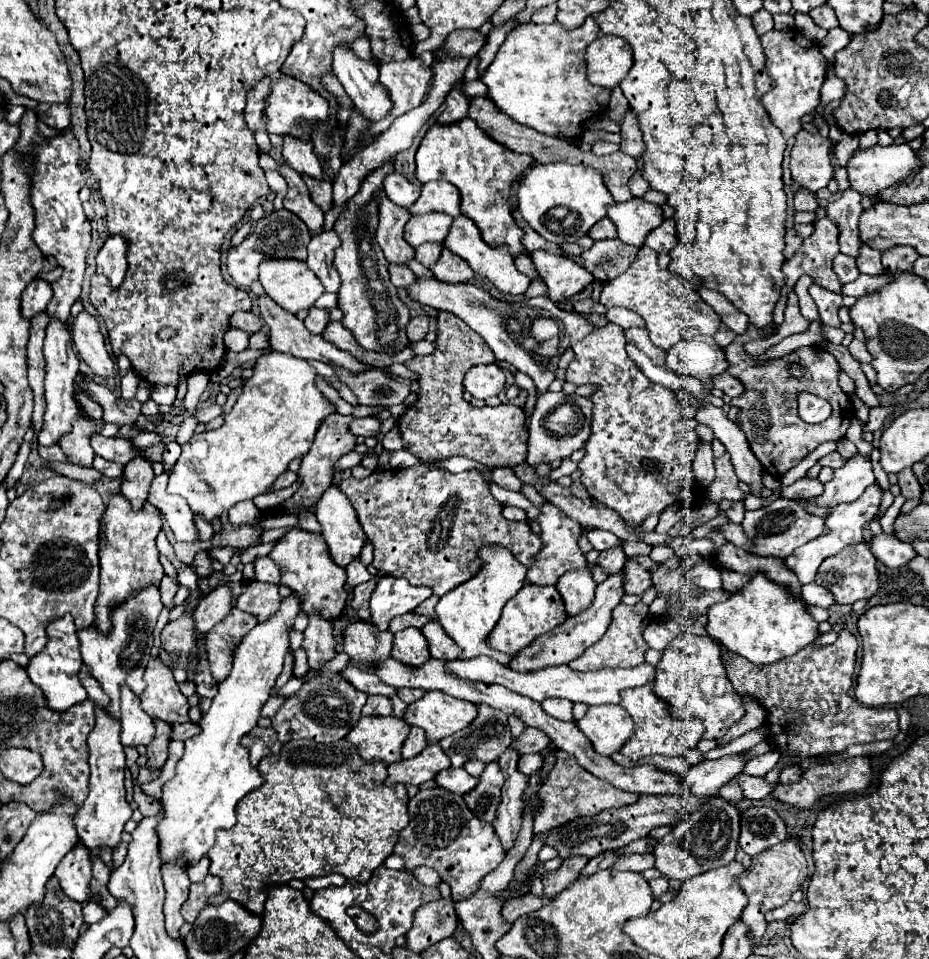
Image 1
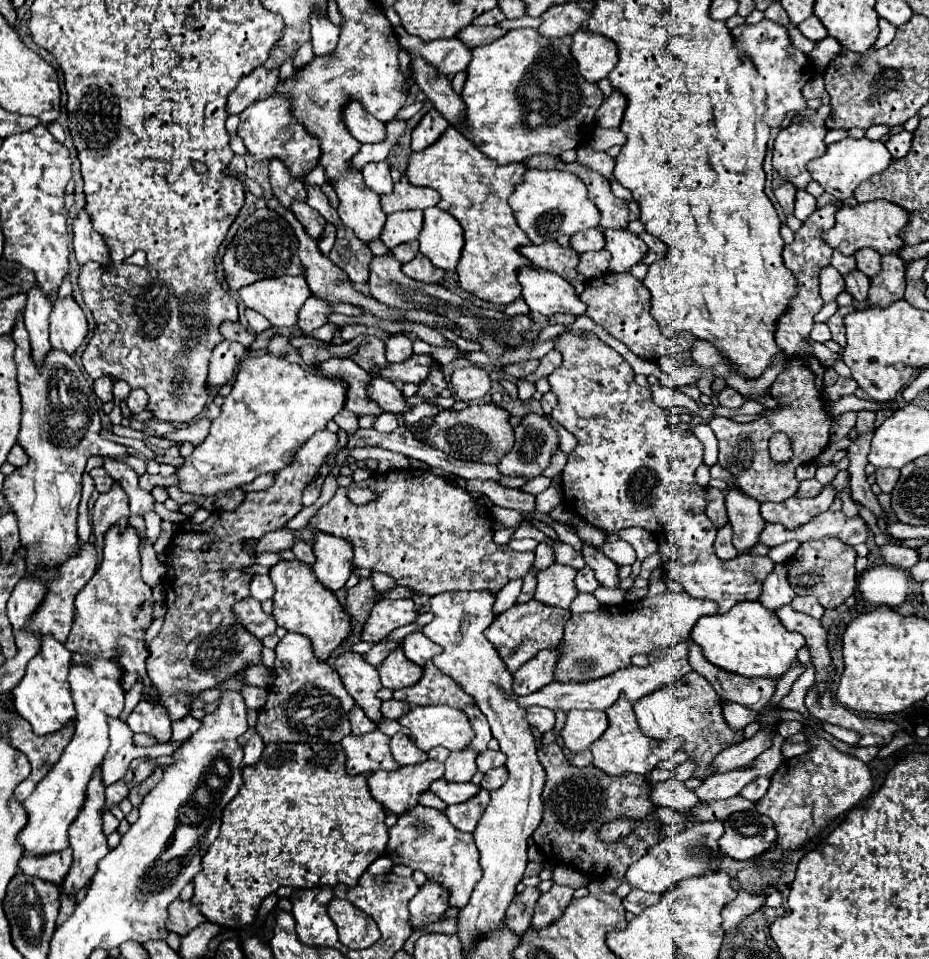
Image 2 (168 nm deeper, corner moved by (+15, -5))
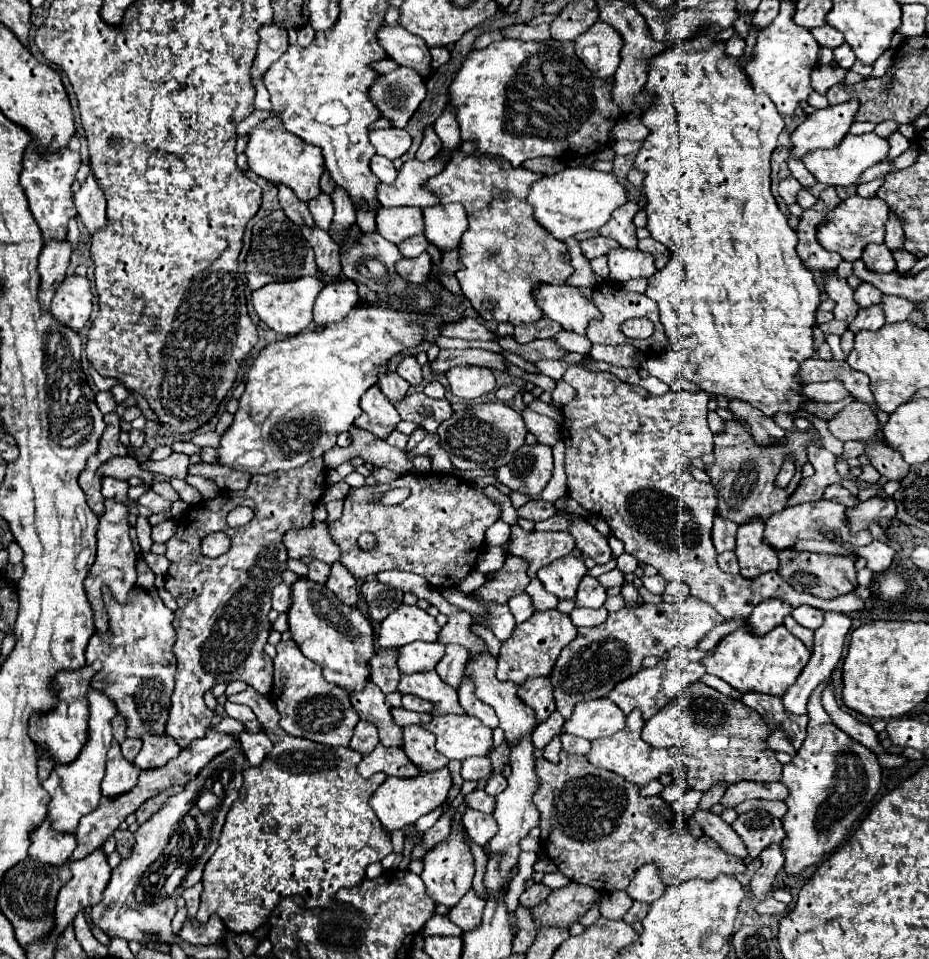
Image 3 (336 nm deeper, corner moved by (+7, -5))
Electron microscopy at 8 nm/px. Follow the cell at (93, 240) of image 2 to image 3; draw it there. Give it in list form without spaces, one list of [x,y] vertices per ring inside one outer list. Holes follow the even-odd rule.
[[[88,173],[86,181],[80,185],[80,191],[74,195],[74,203],[78,209],[78,217],[82,219],[90,235],[94,235],[98,229],[104,227],[106,199],[92,173]]]

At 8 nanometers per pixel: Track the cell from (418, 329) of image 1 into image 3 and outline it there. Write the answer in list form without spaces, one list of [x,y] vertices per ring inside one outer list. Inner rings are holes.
[[[406,357],[400,367],[398,367],[398,375],[402,379],[406,379],[412,387],[420,385],[422,383],[422,371],[420,371],[420,365],[416,361],[416,357]]]

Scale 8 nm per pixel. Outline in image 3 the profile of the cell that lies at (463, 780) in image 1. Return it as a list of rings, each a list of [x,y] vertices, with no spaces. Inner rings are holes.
[[[472,791],[468,797],[466,797],[466,803],[472,807],[472,809],[478,809],[482,813],[492,813],[494,807],[496,807],[496,799],[490,797],[486,791]]]

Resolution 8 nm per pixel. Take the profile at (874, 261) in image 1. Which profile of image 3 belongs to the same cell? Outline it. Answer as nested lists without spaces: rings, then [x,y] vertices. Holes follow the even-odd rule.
[[[862,283],[856,291],[854,291],[854,301],[858,303],[860,309],[868,309],[872,305],[882,303],[882,291],[876,289],[872,283]]]

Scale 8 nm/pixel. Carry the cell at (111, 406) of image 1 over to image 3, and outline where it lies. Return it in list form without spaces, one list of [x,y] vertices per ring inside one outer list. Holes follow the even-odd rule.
[[[204,433],[204,435],[196,435],[192,439],[192,443],[196,443],[198,447],[218,447],[220,445],[220,433]]]

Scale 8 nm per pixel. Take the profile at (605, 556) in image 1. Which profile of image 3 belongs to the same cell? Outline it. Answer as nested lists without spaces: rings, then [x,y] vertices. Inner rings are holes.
[[[584,575],[574,601],[576,601],[576,607],[600,609],[604,605],[604,601],[606,601],[606,589],[594,577]]]

